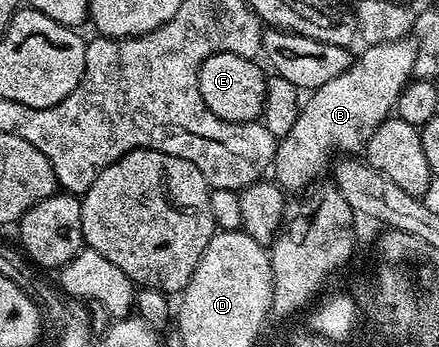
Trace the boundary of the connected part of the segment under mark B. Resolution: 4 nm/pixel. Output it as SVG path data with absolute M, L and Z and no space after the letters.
M411 38L364 47L363 56L356 55L345 74L337 74L333 82L325 82L325 86L314 89L308 95L311 97L302 101L293 130L276 143L275 183L288 193L299 192L309 187L326 168L328 171L336 154L362 153L377 126L392 115L403 87L412 79L415 49Z

